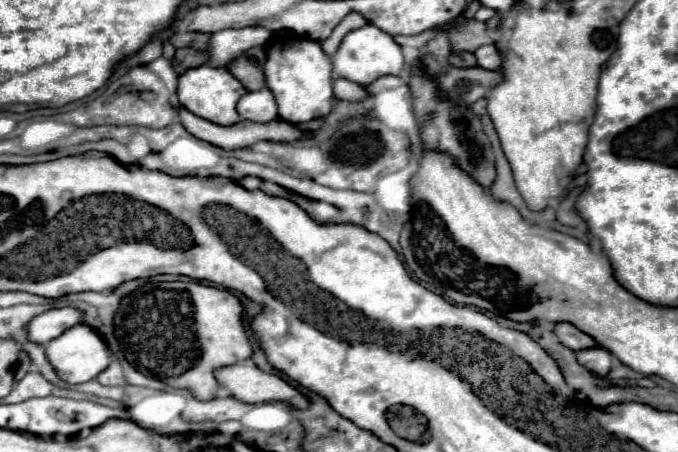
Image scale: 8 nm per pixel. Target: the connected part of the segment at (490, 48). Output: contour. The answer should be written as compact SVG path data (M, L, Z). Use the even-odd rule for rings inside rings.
M494 44L480 46L476 52L476 58L478 58L478 66L482 66L486 70L500 70L502 68L502 52Z

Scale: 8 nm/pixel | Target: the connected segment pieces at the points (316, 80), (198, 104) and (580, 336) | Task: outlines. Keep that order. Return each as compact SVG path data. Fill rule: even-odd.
M278 36L268 44L266 86L274 92L278 114L292 124L310 122L312 118L328 116L334 108L332 94L332 60L322 52L320 44L306 38Z
M210 64L202 66L202 68L194 68L190 72L184 72L178 78L178 100L180 104L190 110L192 114L210 120L214 124L220 126L232 126L240 120L240 114L236 110L238 100L246 94L248 90L244 88L244 84L230 74L228 68L214 68Z
M556 322L554 324L554 334L558 336L558 340L570 348L570 350L582 350L582 348L590 348L590 346L596 346L596 342L586 336L584 332L580 332L578 328L574 328L572 324L566 324L566 322Z

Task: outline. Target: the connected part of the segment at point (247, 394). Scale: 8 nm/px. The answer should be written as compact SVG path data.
M244 360L234 366L220 368L216 372L216 378L222 388L232 392L234 398L248 404L284 400L298 410L306 410L310 406L308 396L298 392L280 376L260 370L252 360Z

